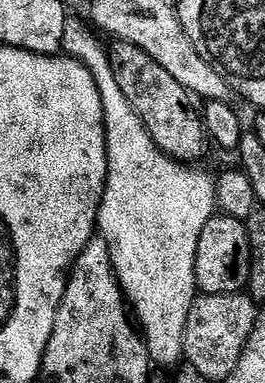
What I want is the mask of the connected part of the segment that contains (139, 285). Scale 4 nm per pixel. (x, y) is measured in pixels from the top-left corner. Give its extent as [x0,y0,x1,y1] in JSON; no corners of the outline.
[62,16,218,367]

